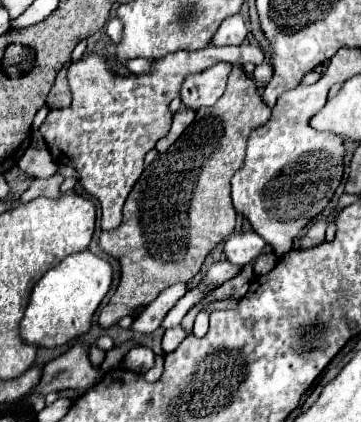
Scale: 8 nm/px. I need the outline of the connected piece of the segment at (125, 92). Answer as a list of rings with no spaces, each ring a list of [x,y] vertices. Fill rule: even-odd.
[[[243,43],[243,45],[235,45],[235,47],[205,47],[201,51],[177,51],[171,53],[159,61],[155,61],[155,71],[149,75],[129,75],[129,77],[119,77],[113,75],[107,67],[107,61],[103,55],[89,55],[89,57],[81,57],[77,63],[71,63],[67,69],[67,79],[69,79],[69,87],[71,87],[71,97],[73,103],[71,107],[49,111],[45,121],[42,123],[39,131],[44,137],[47,149],[55,159],[57,165],[71,165],[77,169],[79,173],[79,183],[83,185],[83,189],[87,193],[91,193],[93,197],[99,199],[101,209],[103,209],[103,217],[101,217],[101,227],[103,231],[115,229],[121,225],[121,209],[123,203],[131,191],[131,187],[135,185],[135,181],[139,179],[139,175],[143,173],[143,157],[149,149],[155,147],[155,143],[167,135],[167,131],[171,129],[171,111],[169,111],[169,103],[179,95],[181,83],[195,73],[201,73],[209,67],[213,67],[215,63],[231,63],[231,65],[245,65],[245,63],[253,63],[253,65],[261,65],[265,61],[265,53],[261,51],[261,47],[251,45],[251,43]]]

